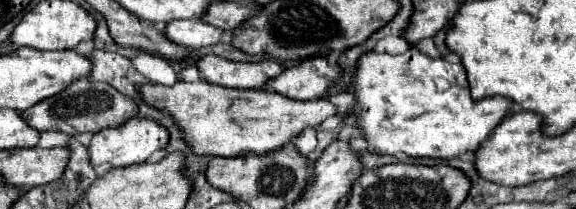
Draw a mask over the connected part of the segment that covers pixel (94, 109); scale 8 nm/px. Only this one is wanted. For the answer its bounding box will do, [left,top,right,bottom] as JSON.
[22,78,138,136]

